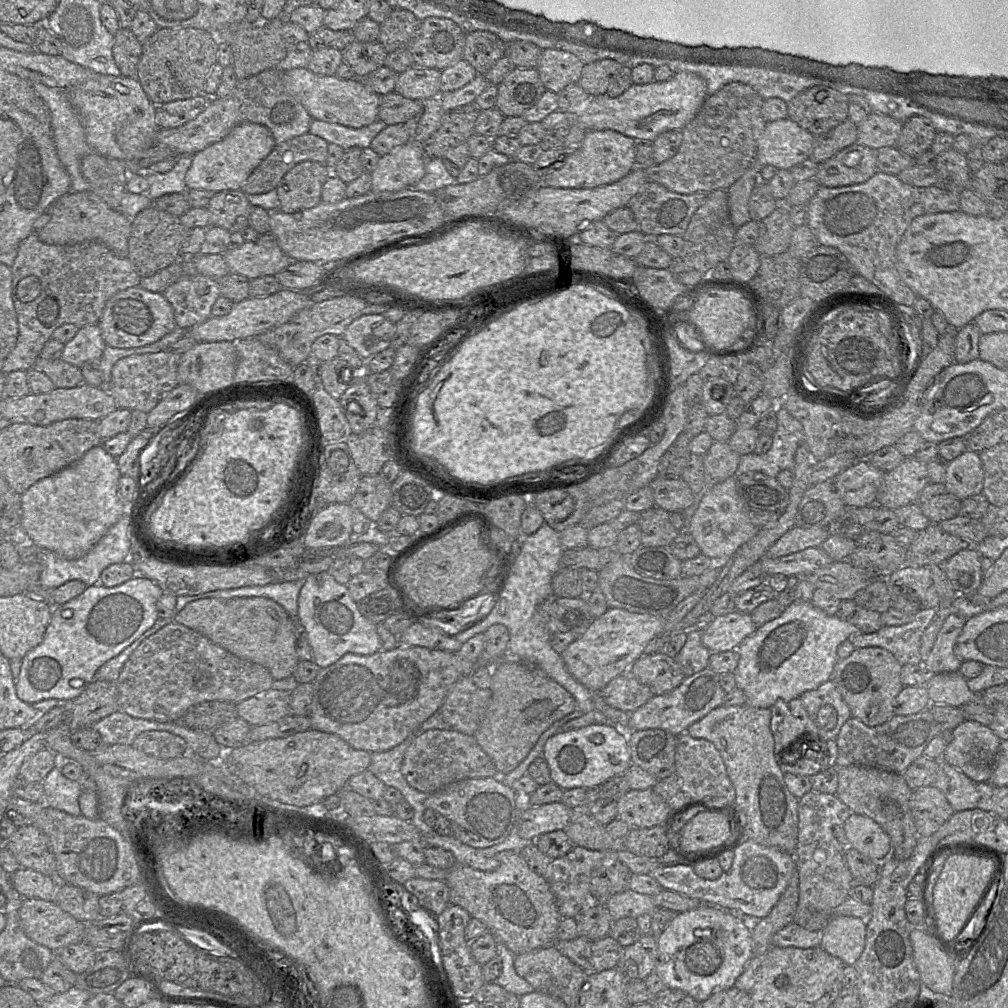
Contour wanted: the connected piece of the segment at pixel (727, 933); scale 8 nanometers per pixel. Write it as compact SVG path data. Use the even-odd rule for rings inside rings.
M703 905L696 909L675 913L664 931L657 936L658 963L655 973L666 988L682 990L699 1003L716 991L734 987L735 981L753 957L751 923L741 914L731 913L715 905Z

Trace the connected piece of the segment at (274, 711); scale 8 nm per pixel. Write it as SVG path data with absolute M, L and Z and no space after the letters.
M273 688L237 703L238 717L251 726L275 722L290 714L290 694Z

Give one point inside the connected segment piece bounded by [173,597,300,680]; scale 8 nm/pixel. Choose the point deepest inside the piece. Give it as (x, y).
(258, 629)

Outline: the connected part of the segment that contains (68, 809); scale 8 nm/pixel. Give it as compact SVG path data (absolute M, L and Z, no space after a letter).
M58 764L43 779L43 803L72 816L81 816L78 798L82 793L82 782L72 781L61 772Z

